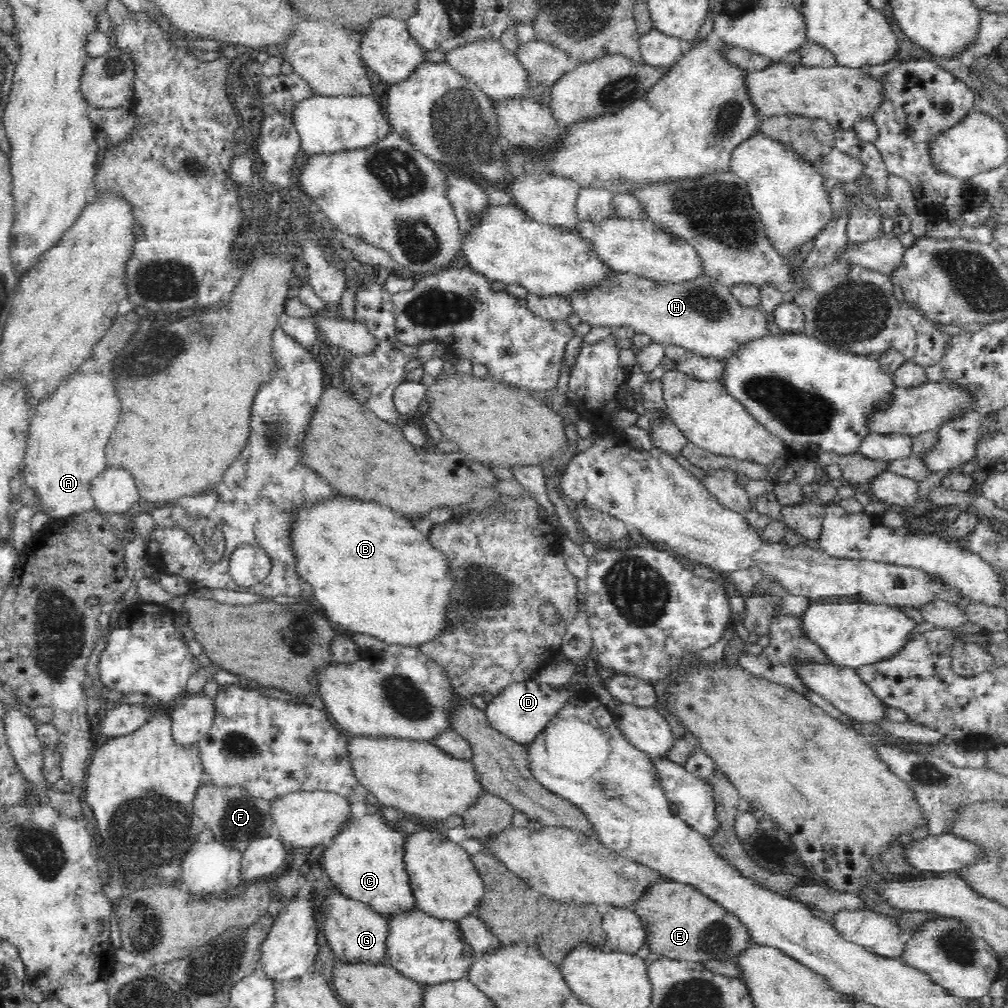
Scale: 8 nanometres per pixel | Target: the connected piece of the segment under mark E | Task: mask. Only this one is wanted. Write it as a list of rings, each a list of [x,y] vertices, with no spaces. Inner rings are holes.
[[[667,879],[660,880],[652,888],[648,888],[643,898],[636,902],[635,911],[646,929],[647,942],[652,953],[671,960],[706,964],[710,960],[726,958],[728,962],[734,962],[736,958],[742,957],[756,946],[748,927],[735,914],[689,884]]]

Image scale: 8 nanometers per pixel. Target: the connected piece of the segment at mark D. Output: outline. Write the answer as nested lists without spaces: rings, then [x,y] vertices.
[[[532,678],[503,688],[493,696],[484,711],[489,723],[497,732],[528,747],[536,740],[536,736],[542,735],[547,730],[548,724],[568,704],[570,696],[572,696],[572,690],[567,686],[554,686]]]

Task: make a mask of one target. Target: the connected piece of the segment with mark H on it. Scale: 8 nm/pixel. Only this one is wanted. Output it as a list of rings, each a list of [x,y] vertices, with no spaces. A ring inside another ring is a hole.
[[[630,273],[610,274],[608,288],[578,292],[568,298],[581,322],[591,327],[631,326],[637,333],[646,333],[653,342],[676,345],[700,358],[718,359],[724,364],[744,346],[770,334],[762,308],[742,306],[732,296],[729,286],[717,279],[698,276],[696,280],[670,284],[655,282]]]

